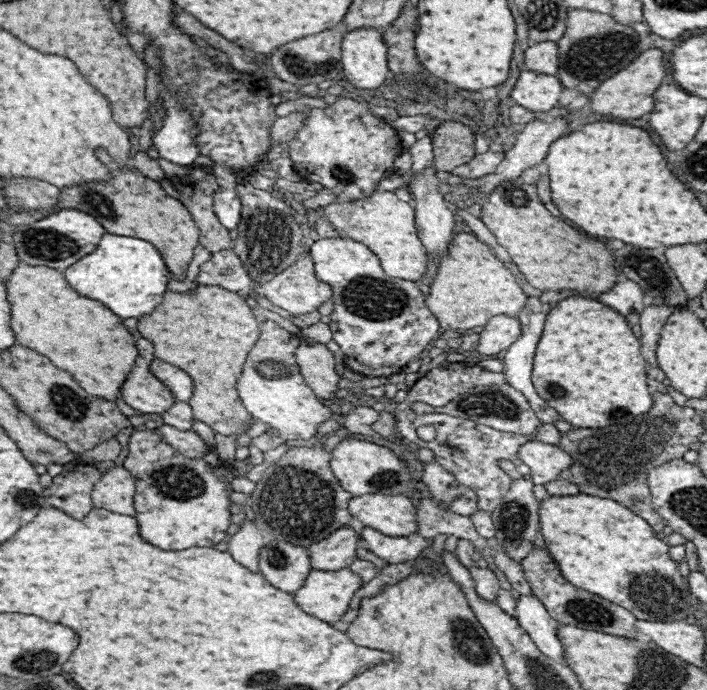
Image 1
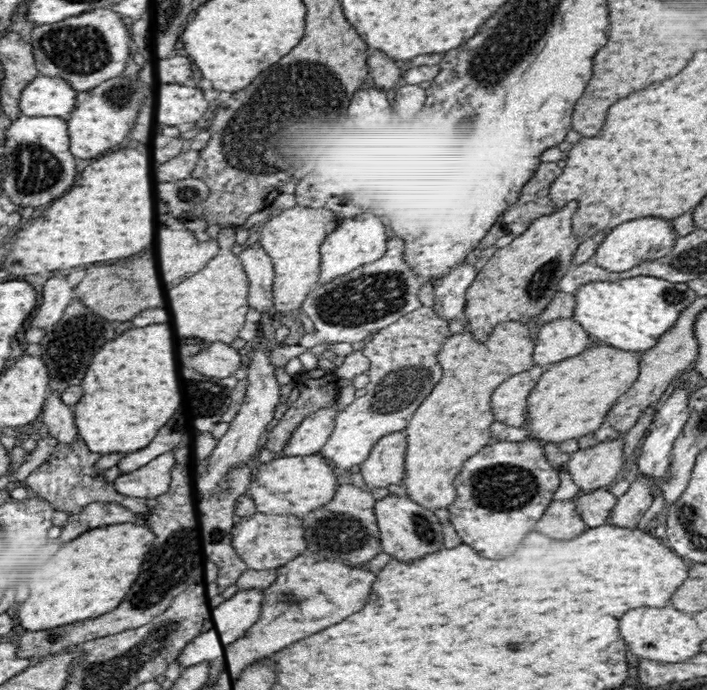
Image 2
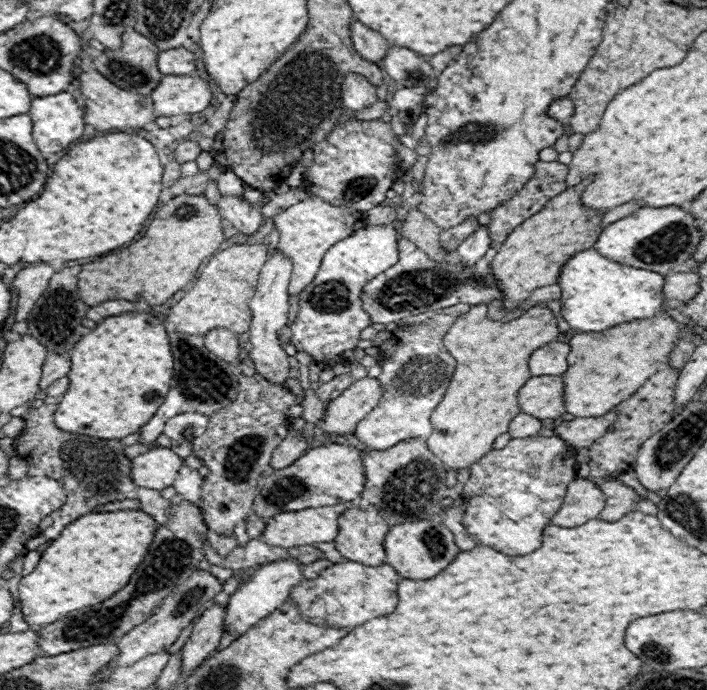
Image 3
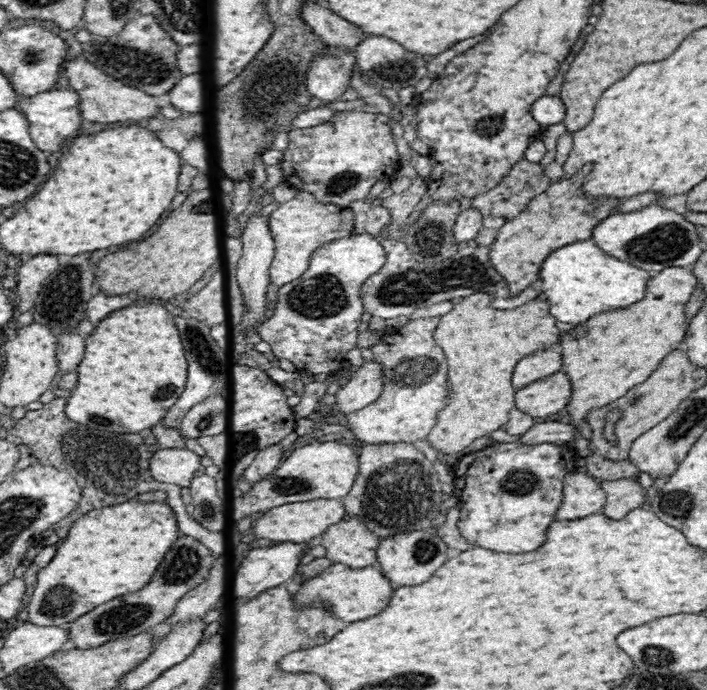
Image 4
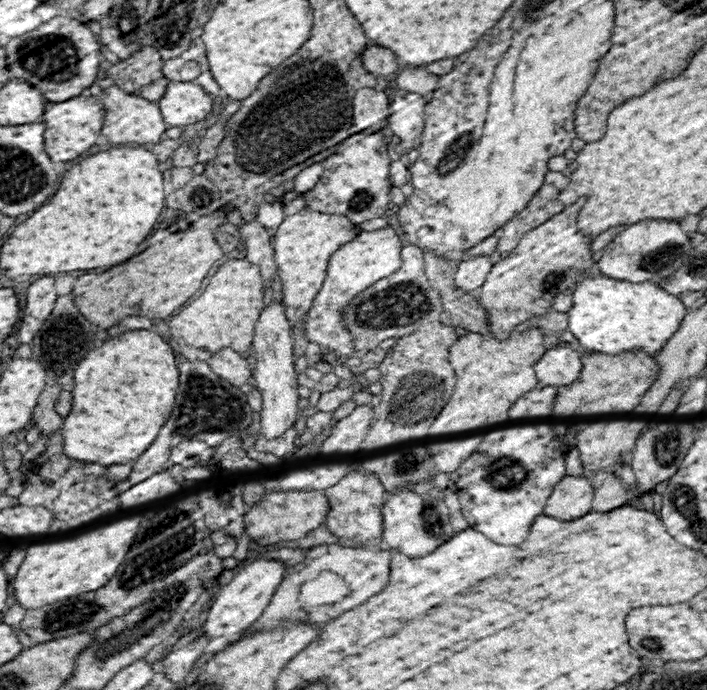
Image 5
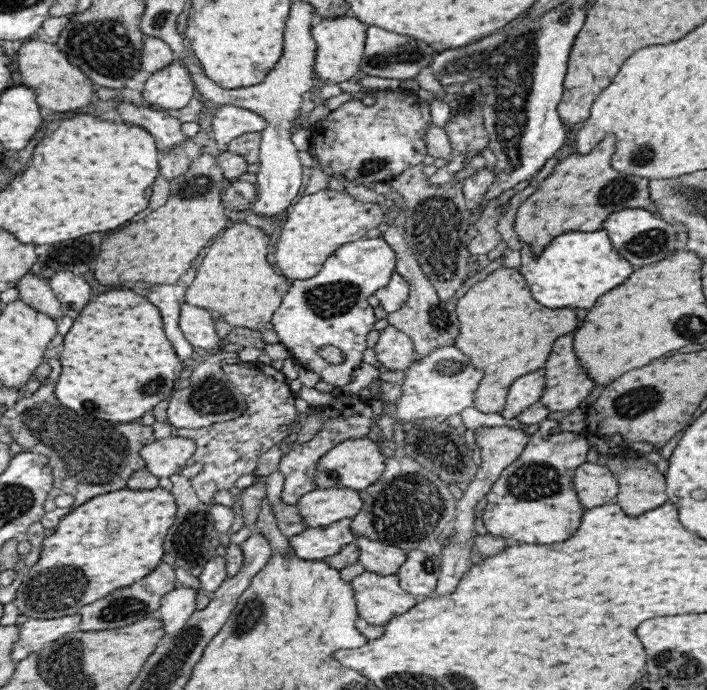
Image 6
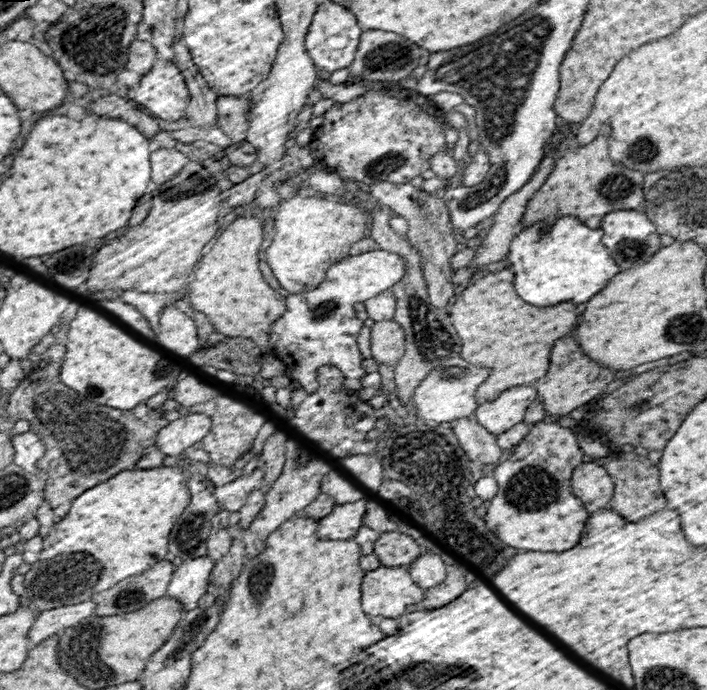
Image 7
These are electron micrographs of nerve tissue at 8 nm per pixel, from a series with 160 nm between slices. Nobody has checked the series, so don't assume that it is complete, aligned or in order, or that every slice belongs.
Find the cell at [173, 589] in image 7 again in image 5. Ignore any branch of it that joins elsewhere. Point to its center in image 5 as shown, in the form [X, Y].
[131, 680]

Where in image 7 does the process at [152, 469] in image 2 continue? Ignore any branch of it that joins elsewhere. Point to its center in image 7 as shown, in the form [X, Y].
[191, 430]

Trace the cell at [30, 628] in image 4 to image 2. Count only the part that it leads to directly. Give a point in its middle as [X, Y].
[3, 659]

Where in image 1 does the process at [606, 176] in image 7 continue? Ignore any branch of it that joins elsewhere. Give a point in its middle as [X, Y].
[130, 205]

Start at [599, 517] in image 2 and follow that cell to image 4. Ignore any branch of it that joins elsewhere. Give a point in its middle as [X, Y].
[622, 497]

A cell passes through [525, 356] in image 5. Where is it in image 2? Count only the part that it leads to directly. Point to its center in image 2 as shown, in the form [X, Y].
[452, 425]

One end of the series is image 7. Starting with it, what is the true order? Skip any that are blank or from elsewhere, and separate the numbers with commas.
7, 6, 1, 4, 3, 5, 2

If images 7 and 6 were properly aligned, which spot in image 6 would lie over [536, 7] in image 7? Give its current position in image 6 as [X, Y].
[538, 4]

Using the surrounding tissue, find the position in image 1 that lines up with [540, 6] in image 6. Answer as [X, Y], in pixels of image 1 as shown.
[166, 6]

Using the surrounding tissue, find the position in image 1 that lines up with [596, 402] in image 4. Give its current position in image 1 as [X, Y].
[105, 402]

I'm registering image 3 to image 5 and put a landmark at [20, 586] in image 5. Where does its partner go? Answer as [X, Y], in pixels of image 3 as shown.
[23, 605]

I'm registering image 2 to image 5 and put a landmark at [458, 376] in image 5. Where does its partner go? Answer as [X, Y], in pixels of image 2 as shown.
[446, 363]

